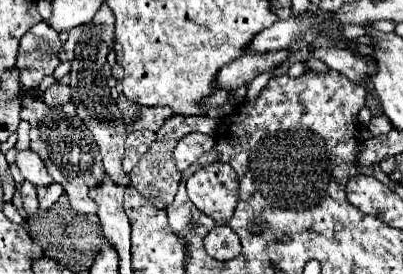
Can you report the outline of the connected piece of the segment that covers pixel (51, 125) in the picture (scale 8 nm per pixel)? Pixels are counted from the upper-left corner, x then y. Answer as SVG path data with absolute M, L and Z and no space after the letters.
M21 92L19 98L21 98L21 120L31 124L31 150L41 156L49 176L63 186L71 202L71 208L83 214L95 214L97 204L89 198L89 188L101 184L105 170L103 170L97 144L93 142L91 130L85 126L85 122L77 114L67 116L59 108L47 106L39 96Z

